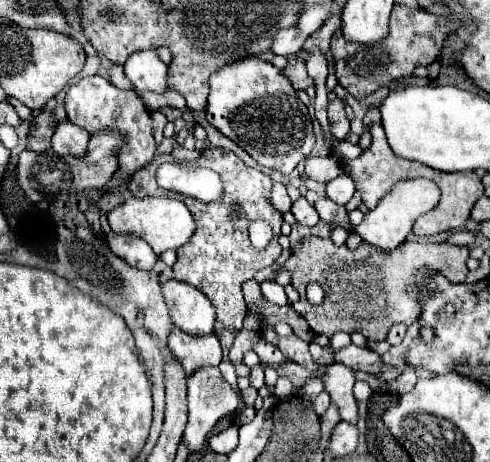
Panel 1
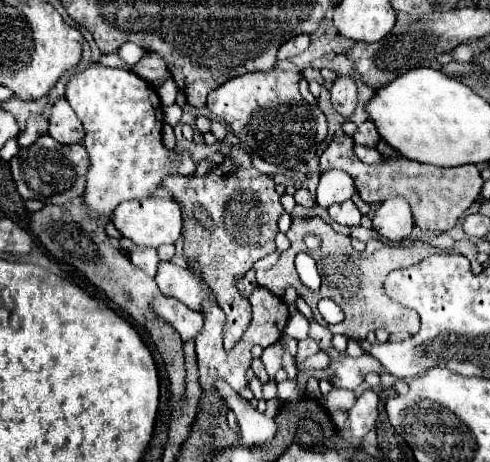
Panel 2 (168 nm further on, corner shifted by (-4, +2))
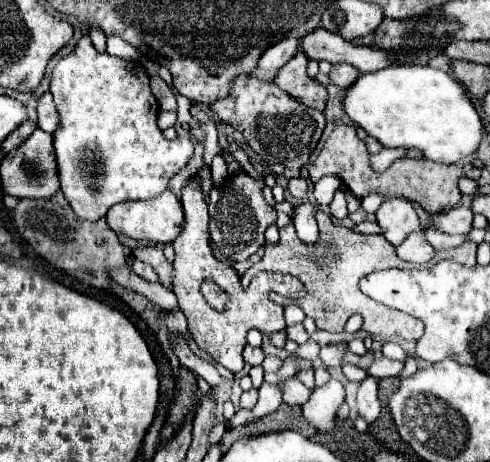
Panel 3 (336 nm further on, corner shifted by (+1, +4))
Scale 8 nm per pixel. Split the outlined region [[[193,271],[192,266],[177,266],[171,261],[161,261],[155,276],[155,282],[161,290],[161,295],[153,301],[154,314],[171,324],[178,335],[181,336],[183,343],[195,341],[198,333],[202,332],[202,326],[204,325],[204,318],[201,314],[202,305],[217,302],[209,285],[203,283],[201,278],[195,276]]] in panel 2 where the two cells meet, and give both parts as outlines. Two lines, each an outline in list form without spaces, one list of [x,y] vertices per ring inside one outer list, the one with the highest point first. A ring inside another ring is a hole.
[[[161,261],[155,282],[161,295],[174,298],[190,310],[201,313],[203,304],[217,302],[209,285],[195,276],[192,266],[177,266],[171,261]]]
[[[159,295],[153,301],[155,315],[175,328],[183,343],[195,341],[198,333],[202,332],[204,318],[201,313],[187,308],[182,302],[166,295]]]

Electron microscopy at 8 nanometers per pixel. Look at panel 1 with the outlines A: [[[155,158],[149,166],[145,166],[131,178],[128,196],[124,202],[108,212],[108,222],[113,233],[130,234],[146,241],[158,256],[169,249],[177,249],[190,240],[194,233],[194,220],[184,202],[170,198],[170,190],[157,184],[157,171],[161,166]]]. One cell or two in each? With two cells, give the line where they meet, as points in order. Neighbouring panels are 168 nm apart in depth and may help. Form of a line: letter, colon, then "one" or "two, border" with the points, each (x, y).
A: two, border (129, 195), (148, 196), (166, 197)

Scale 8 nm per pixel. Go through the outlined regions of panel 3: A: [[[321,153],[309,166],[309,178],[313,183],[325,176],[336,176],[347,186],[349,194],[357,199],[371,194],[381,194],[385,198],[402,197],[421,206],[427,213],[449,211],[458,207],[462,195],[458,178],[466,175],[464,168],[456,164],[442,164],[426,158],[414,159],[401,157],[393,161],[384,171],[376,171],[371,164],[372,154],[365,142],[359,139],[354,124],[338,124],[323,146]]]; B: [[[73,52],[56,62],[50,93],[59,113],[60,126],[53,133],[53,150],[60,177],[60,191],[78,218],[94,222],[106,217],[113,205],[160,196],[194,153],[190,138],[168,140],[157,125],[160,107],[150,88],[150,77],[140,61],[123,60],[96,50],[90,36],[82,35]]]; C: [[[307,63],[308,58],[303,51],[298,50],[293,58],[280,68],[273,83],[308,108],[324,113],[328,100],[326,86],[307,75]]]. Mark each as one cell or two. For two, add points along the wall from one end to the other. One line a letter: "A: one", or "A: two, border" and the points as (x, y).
A: one
B: one
C: one

